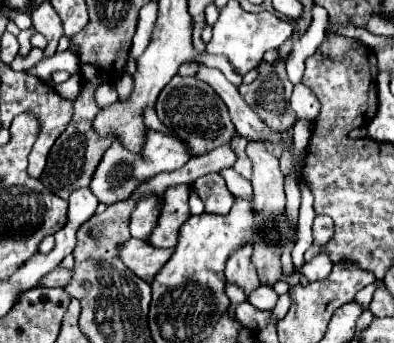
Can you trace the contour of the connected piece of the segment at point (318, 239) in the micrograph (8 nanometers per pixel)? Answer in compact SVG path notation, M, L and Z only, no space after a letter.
M316 215L314 225L312 225L312 235L314 235L314 245L324 245L334 233L334 223L326 215Z

